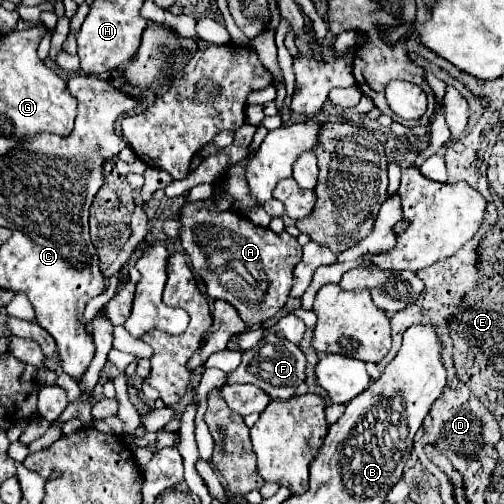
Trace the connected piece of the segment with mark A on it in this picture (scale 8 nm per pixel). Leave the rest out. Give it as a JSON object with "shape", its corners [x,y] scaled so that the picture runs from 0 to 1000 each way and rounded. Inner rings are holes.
{"shape":[[[421,395],[409,399],[369,399],[357,411],[357,438],[361,438],[361,458],[357,458],[357,478],[361,490],[369,494],[377,522],[385,538],[401,550],[409,562],[413,585],[425,593],[452,597],[464,605],[484,637],[496,637],[496,645],[520,645],[528,633],[544,629],[567,601],[575,573],[583,565],[583,530],[599,514],[599,490],[591,486],[591,474],[579,470],[575,462],[560,458],[544,462],[532,450],[504,446],[496,435],[468,427],[460,419],[433,419]]]}

